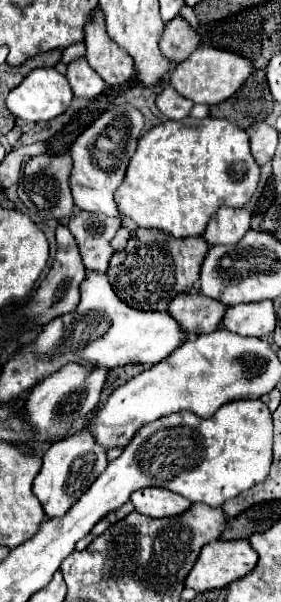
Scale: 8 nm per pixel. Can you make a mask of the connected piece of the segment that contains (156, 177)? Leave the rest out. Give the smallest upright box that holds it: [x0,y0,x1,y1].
[115,117,259,237]

